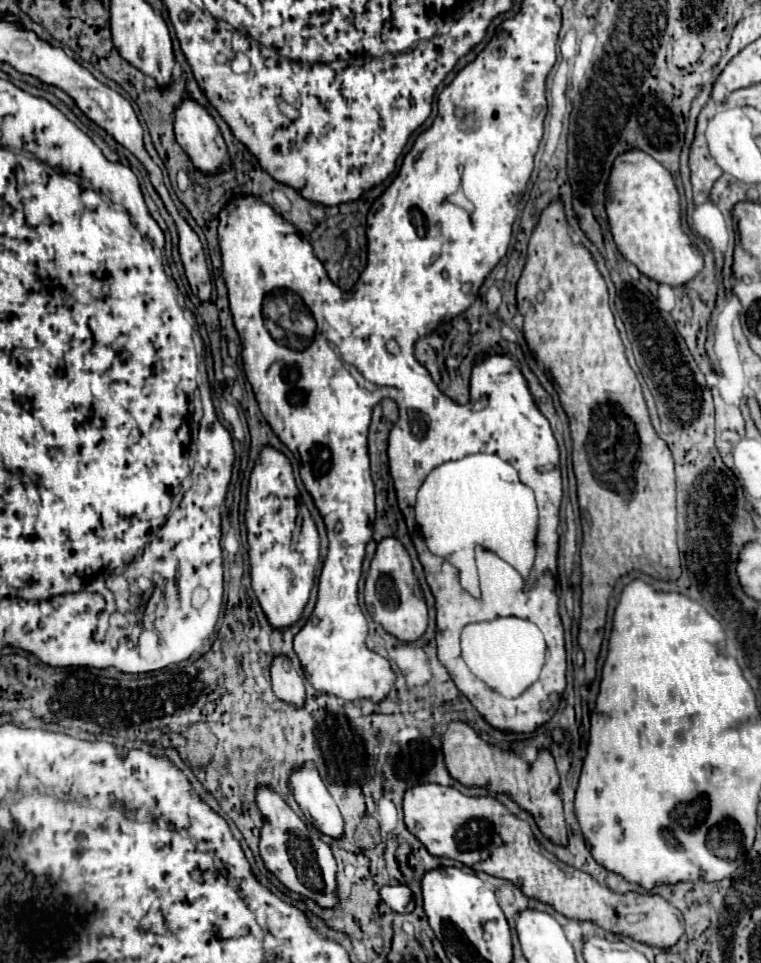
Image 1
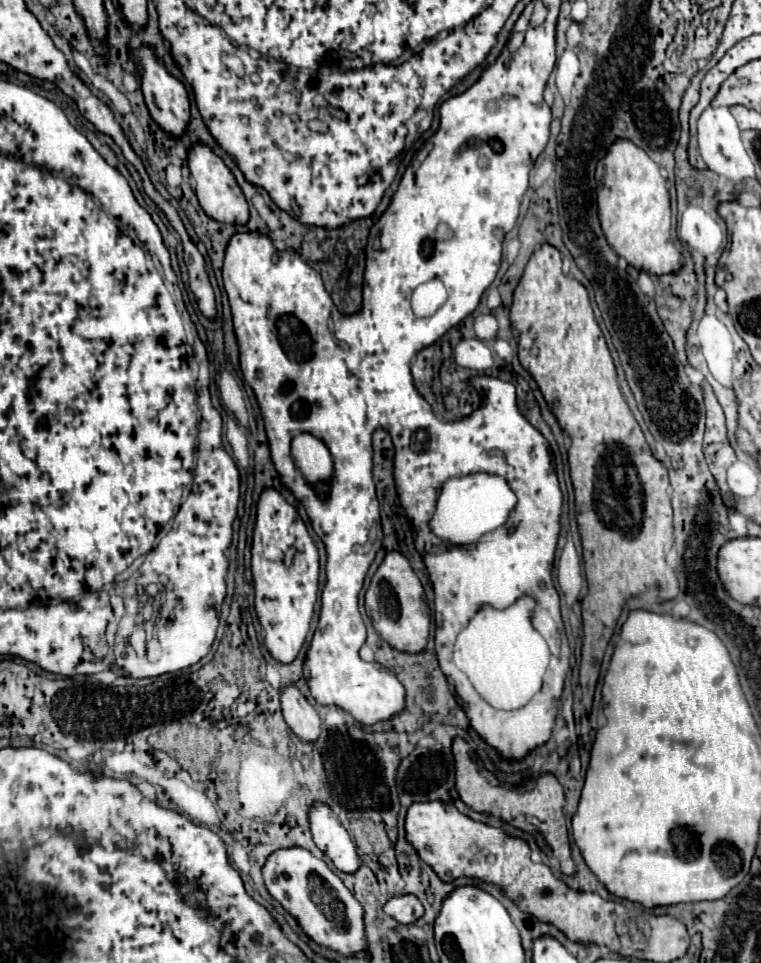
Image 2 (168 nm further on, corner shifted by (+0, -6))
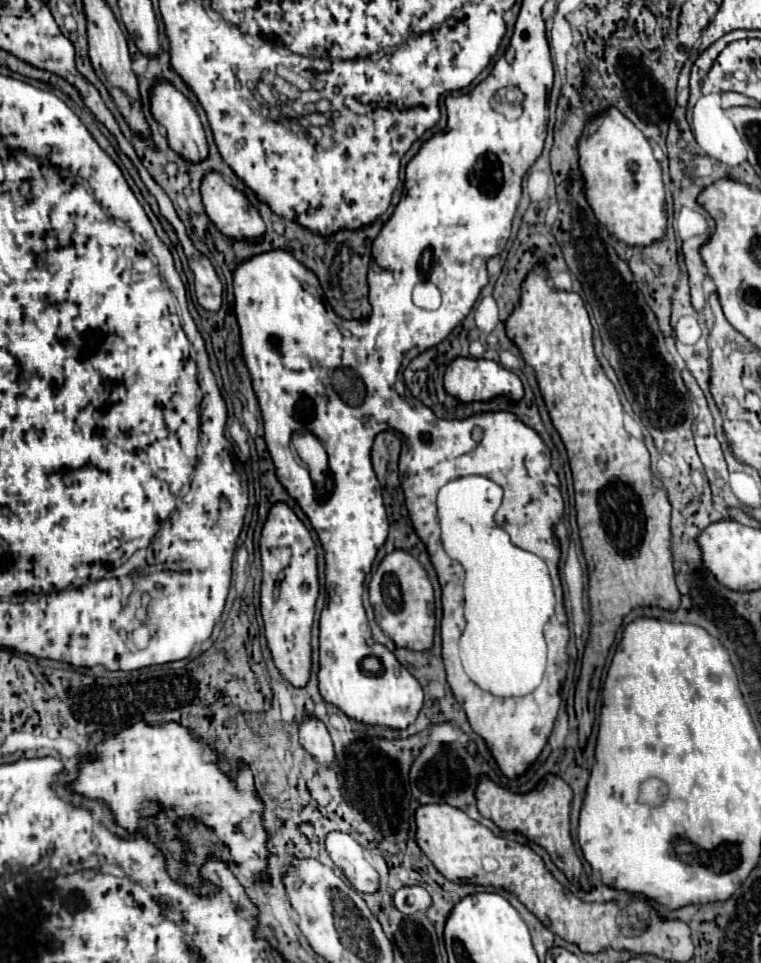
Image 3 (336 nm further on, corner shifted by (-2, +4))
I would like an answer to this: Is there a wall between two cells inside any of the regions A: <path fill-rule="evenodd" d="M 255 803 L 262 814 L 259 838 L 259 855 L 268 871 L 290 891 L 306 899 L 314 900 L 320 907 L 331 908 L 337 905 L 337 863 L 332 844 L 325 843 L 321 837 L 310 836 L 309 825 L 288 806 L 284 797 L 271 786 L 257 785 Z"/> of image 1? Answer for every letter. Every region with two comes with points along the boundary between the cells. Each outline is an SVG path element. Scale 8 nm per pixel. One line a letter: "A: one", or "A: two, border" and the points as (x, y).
A: one

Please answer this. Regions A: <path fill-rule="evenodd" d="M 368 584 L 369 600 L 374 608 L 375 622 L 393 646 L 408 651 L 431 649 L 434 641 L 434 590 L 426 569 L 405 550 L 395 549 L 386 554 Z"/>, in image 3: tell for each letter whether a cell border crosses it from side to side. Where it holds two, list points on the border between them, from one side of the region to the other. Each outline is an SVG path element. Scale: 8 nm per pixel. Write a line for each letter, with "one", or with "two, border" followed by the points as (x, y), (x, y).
A: one

